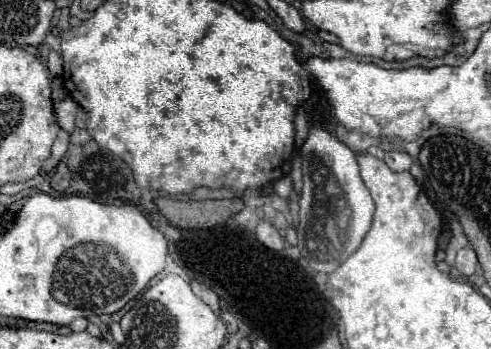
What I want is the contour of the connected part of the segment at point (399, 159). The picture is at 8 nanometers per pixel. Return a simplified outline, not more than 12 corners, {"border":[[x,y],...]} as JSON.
{"border":[[388,151],[384,163],[392,171],[408,171],[412,157],[404,151]]}

